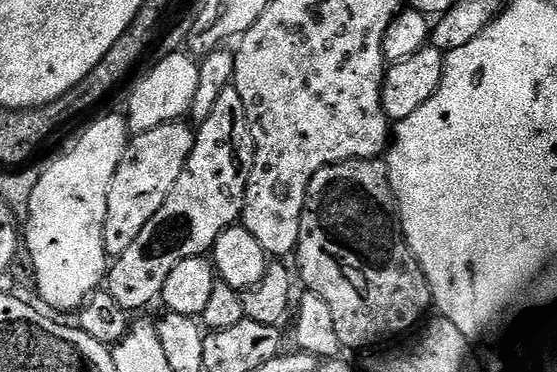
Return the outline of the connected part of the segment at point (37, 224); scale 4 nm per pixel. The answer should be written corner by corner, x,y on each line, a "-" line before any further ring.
104,115
96,119
76,139
76,144
65,155
52,159
41,170
38,185
30,197
26,216
27,225
23,228
22,239
32,258
32,267
36,270
36,287
40,295
56,311
72,311
84,306
85,299
105,282
110,266
110,257
104,252
104,222
106,221
106,193
114,177
118,161
128,148
130,132
125,116

